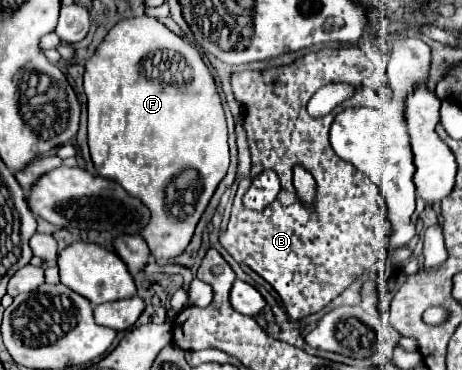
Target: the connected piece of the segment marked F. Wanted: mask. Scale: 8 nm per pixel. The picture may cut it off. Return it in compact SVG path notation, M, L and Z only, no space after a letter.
M141 16L123 19L108 32L85 63L83 85L89 111L87 143L97 173L119 183L131 197L139 197L147 205L151 221L139 235L147 241L155 261L175 261L189 245L209 199L229 169L225 113L207 65L191 43L177 37L161 21Z

